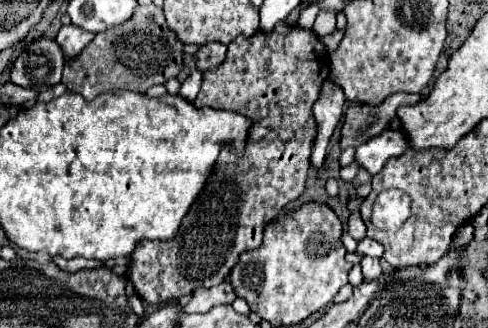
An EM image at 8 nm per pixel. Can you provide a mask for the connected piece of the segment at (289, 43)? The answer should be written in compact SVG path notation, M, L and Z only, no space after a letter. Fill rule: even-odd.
M279 22L273 32L259 30L251 38L235 38L235 42L229 44L225 60L215 70L203 72L203 86L193 104L199 108L209 106L219 110L233 110L251 118L253 124L249 130L247 146L243 154L235 154L231 146L223 148L223 154L219 154L219 166L215 166L215 174L207 178L203 194L199 194L195 206L191 206L191 212L187 212L187 218L183 218L179 234L175 234L175 238L159 242L159 246L141 242L139 250L131 254L127 280L133 284L137 296L141 296L149 304L161 304L179 300L181 296L191 294L197 288L217 286L229 276L241 252L261 246L265 222L277 218L277 214L291 200L297 200L305 188L307 170L311 166L309 158L317 136L313 104L319 98L327 74L329 52L323 46L321 38L315 36L313 30L289 26L287 22Z

